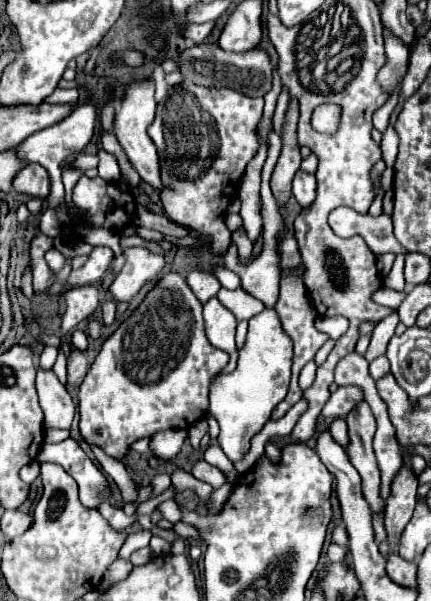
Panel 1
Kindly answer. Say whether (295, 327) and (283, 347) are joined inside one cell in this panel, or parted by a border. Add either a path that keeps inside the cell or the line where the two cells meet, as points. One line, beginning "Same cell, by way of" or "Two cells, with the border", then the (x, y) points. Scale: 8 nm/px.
Two cells, with the border (271, 419), (273, 410), (287, 395), (294, 356), (293, 339), (286, 335), (279, 320), (279, 315), (274, 309)

